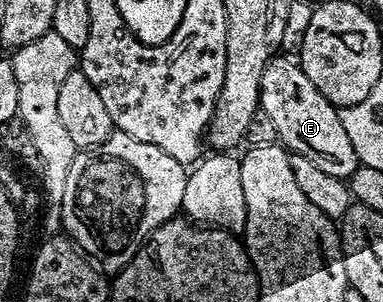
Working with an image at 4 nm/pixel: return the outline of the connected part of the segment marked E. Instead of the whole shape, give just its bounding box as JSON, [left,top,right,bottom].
[258,55,360,178]

